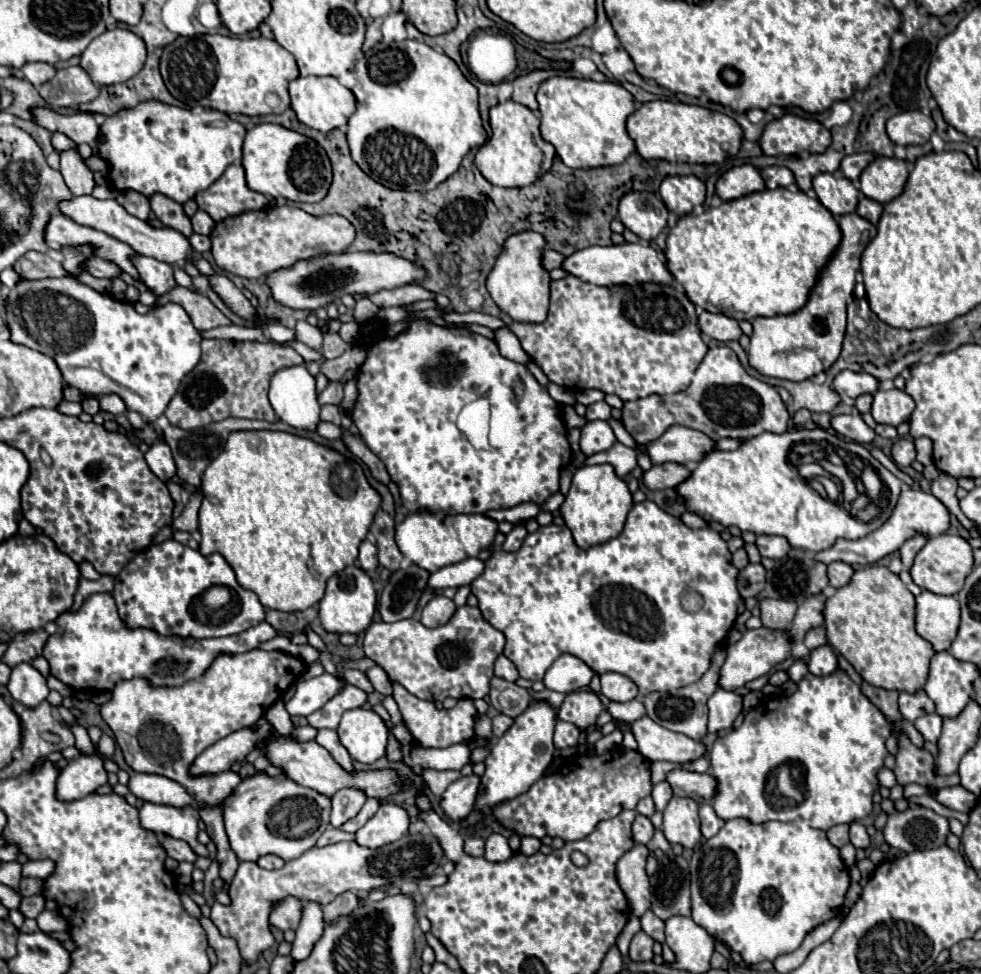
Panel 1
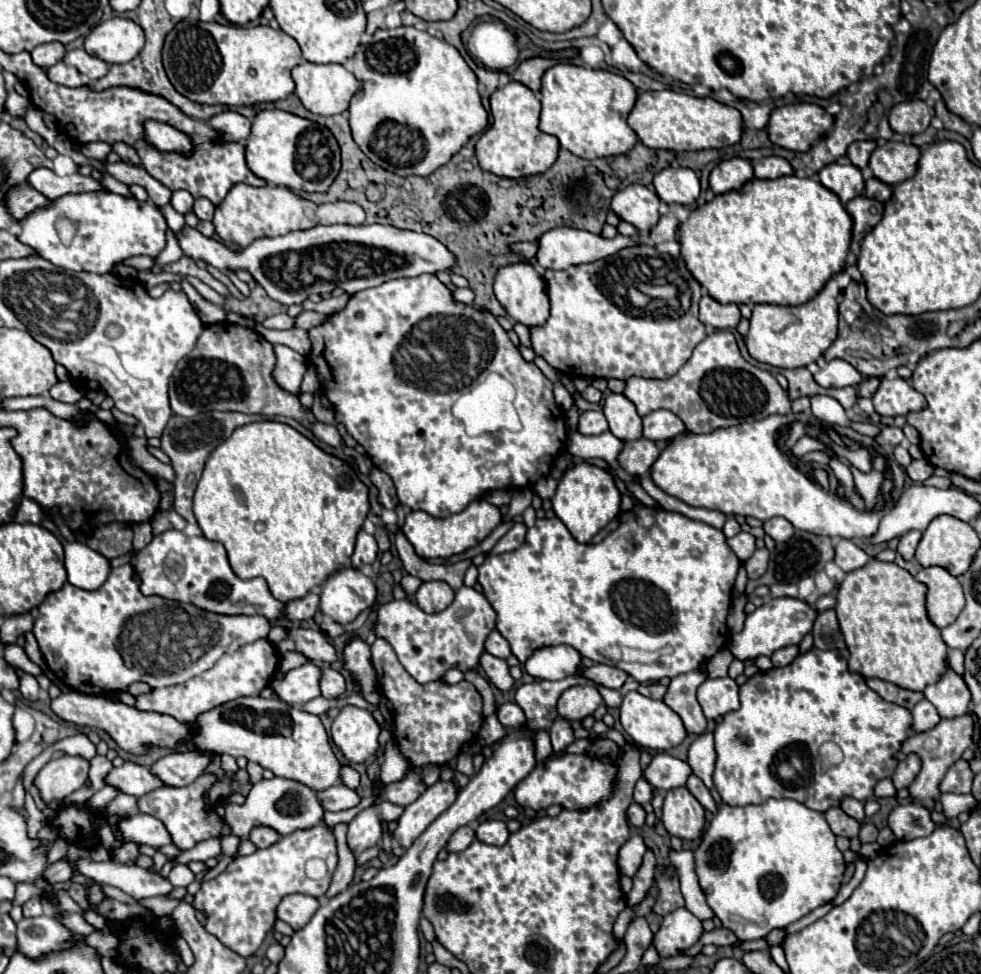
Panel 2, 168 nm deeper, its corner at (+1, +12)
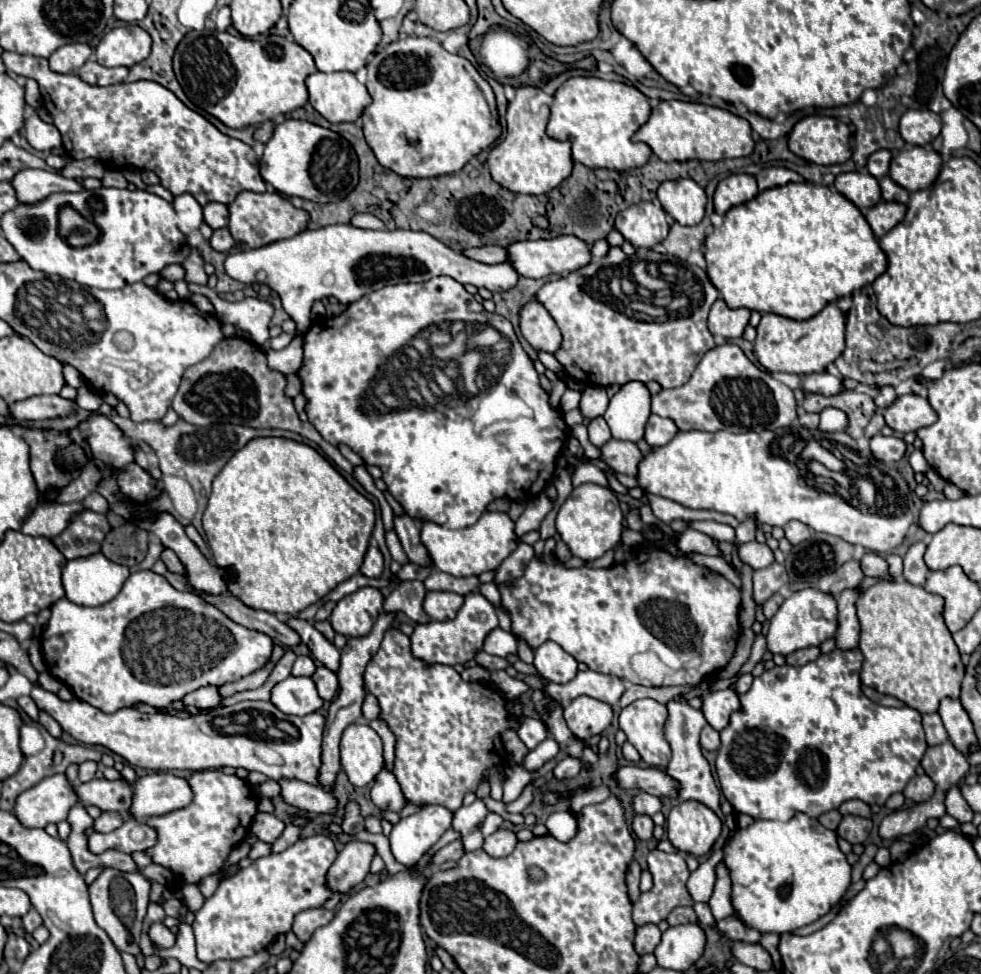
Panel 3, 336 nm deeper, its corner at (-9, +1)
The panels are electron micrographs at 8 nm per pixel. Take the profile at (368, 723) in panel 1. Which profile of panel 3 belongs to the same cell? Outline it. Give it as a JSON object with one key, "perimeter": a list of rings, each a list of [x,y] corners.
{"perimeter":[[[353,723],[343,731],[341,767],[357,787],[371,783],[383,769],[381,737],[367,723]]]}

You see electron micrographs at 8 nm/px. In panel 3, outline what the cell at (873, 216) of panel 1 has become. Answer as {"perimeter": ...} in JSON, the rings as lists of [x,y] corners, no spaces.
{"perimeter":[[[883,177],[879,181],[881,185],[881,197],[883,201],[897,201],[897,203],[907,203],[909,201],[909,191],[899,187],[895,181],[891,181],[891,177]]]}

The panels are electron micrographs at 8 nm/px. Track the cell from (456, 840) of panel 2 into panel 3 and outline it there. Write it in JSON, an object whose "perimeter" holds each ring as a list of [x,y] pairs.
{"perimeter":[[[453,841],[453,843],[445,845],[443,849],[439,849],[439,851],[433,855],[433,865],[441,865],[441,863],[445,863],[445,861],[459,861],[463,855],[465,855],[463,843],[461,843],[461,841]]]}

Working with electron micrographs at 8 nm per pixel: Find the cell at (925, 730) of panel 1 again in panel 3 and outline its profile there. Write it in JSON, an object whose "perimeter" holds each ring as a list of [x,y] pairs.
{"perimeter":[[[925,713],[923,715],[923,729],[925,729],[929,745],[939,745],[939,743],[947,741],[947,731],[943,727],[939,713]]]}

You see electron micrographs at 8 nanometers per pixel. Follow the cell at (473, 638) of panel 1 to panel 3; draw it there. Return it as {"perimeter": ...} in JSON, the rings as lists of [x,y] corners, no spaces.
{"perimeter":[[[471,593],[465,597],[463,607],[459,609],[457,617],[453,621],[429,621],[429,623],[417,623],[415,631],[411,635],[411,653],[413,657],[421,659],[425,665],[465,665],[475,659],[475,655],[483,649],[485,637],[499,627],[495,607],[481,595]]]}

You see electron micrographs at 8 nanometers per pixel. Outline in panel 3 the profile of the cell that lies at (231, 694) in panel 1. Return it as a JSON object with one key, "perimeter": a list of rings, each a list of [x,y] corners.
{"perimeter":[[[213,685],[201,687],[183,697],[185,705],[197,707],[197,709],[211,709],[211,707],[217,707],[221,701],[223,701],[223,697],[219,695],[219,687],[213,687]]]}

